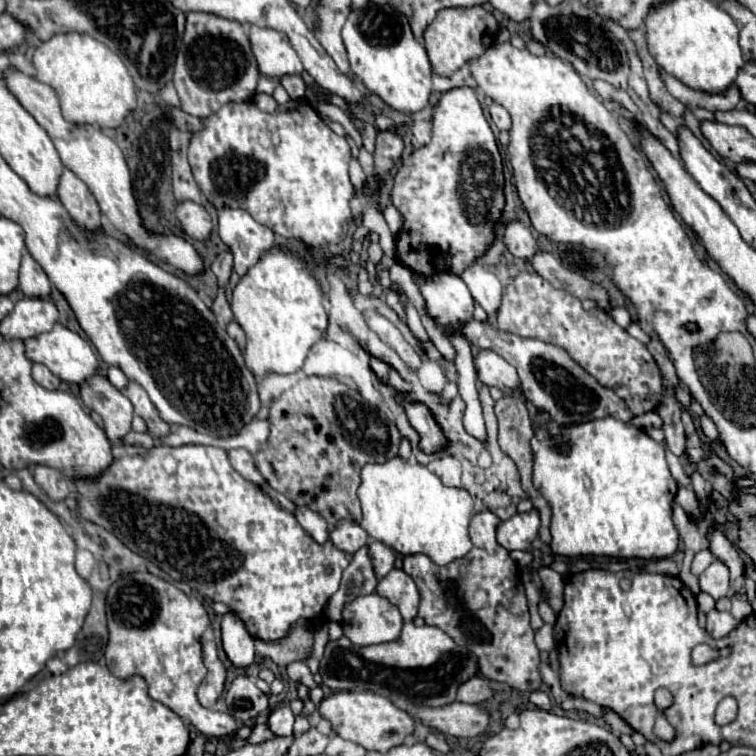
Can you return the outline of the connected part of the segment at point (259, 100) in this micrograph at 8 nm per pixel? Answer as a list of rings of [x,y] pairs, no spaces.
[[[257,93],[255,95],[255,105],[261,109],[261,111],[267,111],[267,113],[273,113],[277,109],[277,103],[271,95],[265,95],[265,93]]]

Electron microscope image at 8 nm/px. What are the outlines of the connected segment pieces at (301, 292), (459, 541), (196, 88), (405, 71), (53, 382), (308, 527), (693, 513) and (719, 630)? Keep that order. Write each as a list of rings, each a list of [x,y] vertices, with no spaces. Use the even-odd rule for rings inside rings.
[[[283,249],[265,253],[259,263],[239,279],[233,289],[231,309],[247,335],[245,365],[257,379],[269,373],[291,375],[303,367],[309,349],[327,331],[327,313],[321,301],[321,287],[313,279],[309,263]]]
[[[401,457],[383,465],[365,465],[361,479],[357,491],[363,507],[361,527],[371,539],[383,541],[401,555],[423,553],[437,565],[447,565],[471,551],[467,527],[473,515],[473,501],[465,489],[445,487],[427,467],[409,465]]]
[[[187,13],[187,27],[185,27],[185,35],[183,35],[183,47],[177,53],[177,61],[175,61],[175,75],[173,75],[173,83],[177,89],[177,95],[181,99],[181,109],[189,115],[195,117],[207,117],[211,113],[215,113],[221,105],[229,103],[229,101],[251,101],[257,89],[257,81],[259,81],[259,69],[257,69],[257,61],[253,57],[251,51],[251,43],[247,37],[247,31],[241,23],[237,21],[229,21],[211,13]]]
[[[369,1],[367,7],[351,11],[341,35],[347,47],[351,73],[369,93],[375,93],[391,109],[409,115],[427,107],[431,95],[431,65],[425,47],[415,41],[403,13],[389,5]]]
[[[35,363],[33,365],[33,379],[43,385],[45,389],[59,389],[61,387],[61,379],[55,377],[43,363]]]
[[[297,507],[295,517],[297,517],[299,525],[301,525],[317,543],[329,539],[327,521],[325,521],[325,517],[323,517],[319,511],[309,509],[309,507]]]
[[[679,487],[679,493],[677,493],[675,501],[689,513],[689,517],[693,517],[697,523],[701,521],[701,517],[699,517],[699,503],[697,503],[697,497],[695,497],[691,487]]]
[[[709,611],[707,613],[707,633],[715,639],[723,639],[727,637],[741,621],[735,619],[731,613],[721,613],[721,611]]]

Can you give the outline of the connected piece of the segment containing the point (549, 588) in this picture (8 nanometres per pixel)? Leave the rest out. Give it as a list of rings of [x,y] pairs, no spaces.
[[[549,567],[539,569],[539,577],[541,577],[541,583],[543,583],[545,595],[547,595],[547,603],[553,607],[555,613],[559,613],[563,609],[563,589],[565,589],[563,577]]]

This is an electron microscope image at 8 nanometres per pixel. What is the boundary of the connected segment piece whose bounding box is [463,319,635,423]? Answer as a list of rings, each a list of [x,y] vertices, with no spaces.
[[[471,319],[469,325],[465,325],[463,333],[479,349],[493,349],[507,363],[511,363],[517,369],[523,395],[537,409],[549,411],[551,417],[557,419],[559,423],[591,421],[591,419],[607,417],[607,415],[617,417],[621,421],[631,421],[635,417],[635,413],[625,405],[625,401],[621,401],[611,389],[603,387],[593,375],[589,375],[579,363],[575,363],[565,349],[557,345],[537,341],[537,339],[525,339],[525,337],[505,333],[505,331],[497,331],[475,319]]]

